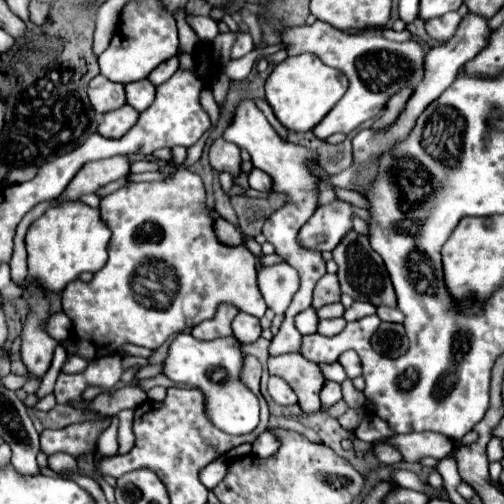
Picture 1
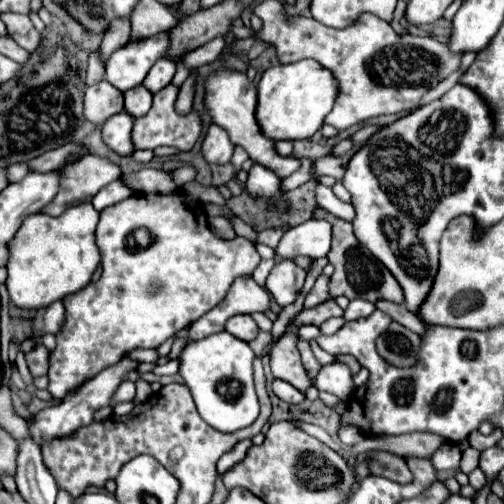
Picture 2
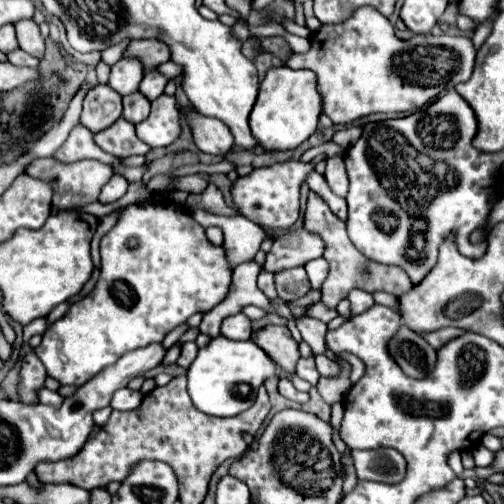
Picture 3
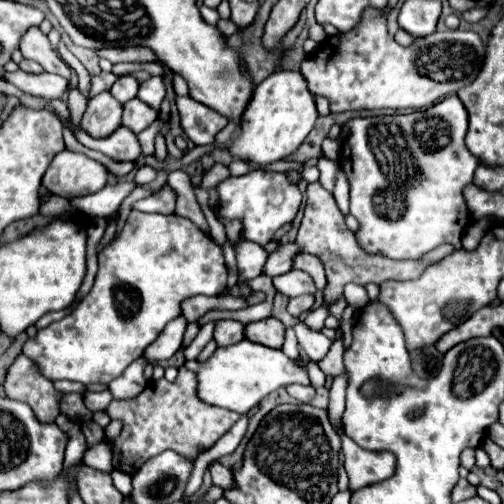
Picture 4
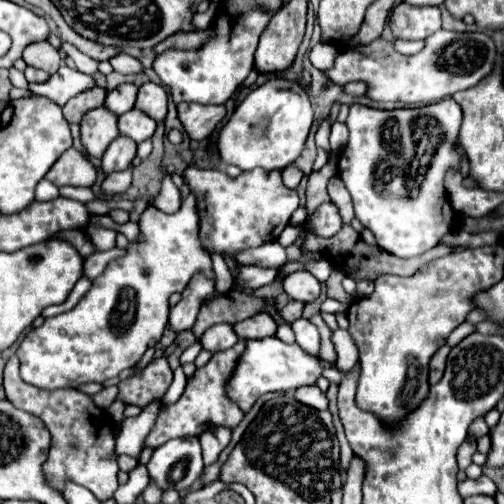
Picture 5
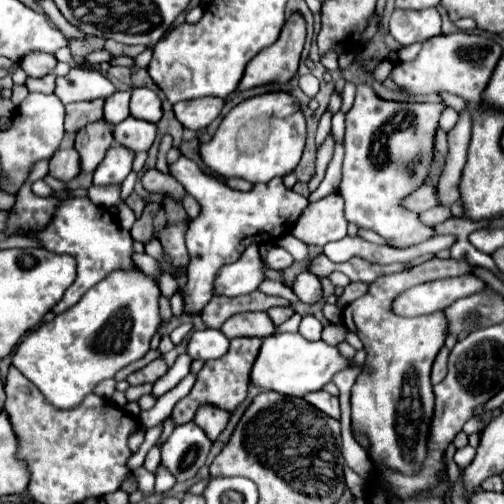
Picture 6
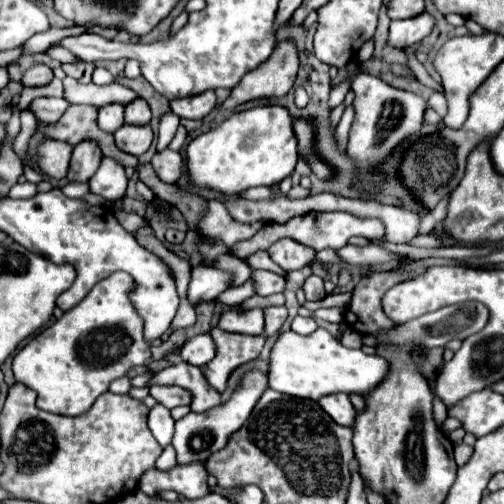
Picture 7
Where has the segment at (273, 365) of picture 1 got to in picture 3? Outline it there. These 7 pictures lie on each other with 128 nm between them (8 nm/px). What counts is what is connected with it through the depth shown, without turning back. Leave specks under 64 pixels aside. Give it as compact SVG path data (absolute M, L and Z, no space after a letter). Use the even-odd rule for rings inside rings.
M318 302L318 304L314 304L312 308L308 308L304 316L316 318L316 320L320 320L320 322L328 324L332 318L336 318L336 316L338 316L338 312L336 312L334 308L328 308L328 306L324 306L322 302ZM266 326L256 334L256 344L274 360L278 366L288 372L296 374L296 362L300 358L298 344L292 338L286 326Z

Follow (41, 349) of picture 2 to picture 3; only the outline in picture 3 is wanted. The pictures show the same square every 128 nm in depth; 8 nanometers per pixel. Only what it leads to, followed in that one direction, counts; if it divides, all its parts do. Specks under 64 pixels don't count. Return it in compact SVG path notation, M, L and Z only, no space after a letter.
M34 352L30 356L24 356L20 378L22 378L22 382L20 382L20 398L22 398L22 402L38 404L36 390L40 390L44 386L46 368L44 368L44 364L40 362L40 358Z

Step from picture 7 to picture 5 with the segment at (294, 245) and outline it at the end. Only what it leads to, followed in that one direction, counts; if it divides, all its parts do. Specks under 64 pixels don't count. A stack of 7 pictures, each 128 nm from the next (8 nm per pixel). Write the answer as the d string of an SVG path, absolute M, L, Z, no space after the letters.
M278 242L262 244L258 248L238 250L234 254L236 262L242 266L284 266L288 262L286 250Z

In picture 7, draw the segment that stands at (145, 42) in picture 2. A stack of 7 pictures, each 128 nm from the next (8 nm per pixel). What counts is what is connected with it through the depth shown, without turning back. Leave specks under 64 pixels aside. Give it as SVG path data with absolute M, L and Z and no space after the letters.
M108 104L108 106L100 108L98 124L102 130L116 132L116 128L120 128L124 124L124 106L122 104Z

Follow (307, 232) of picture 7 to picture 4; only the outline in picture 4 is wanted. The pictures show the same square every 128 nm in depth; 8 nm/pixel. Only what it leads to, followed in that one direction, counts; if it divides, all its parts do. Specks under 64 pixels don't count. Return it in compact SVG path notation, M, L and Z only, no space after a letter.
M456 94L446 96L442 102L434 104L428 110L418 110L412 114L398 114L398 116L378 116L378 118L354 118L348 122L350 126L350 134L346 138L346 142L342 144L342 166L346 170L346 176L350 180L350 214L358 220L358 230L356 230L356 240L360 244L360 248L368 254L380 254L384 258L392 258L392 260L420 260L424 254L428 254L430 250L440 246L440 244L454 244L456 248L462 248L462 232L470 220L470 212L468 212L468 204L464 200L464 186L472 184L474 172L480 164L480 160L466 148L464 144L464 136L468 130L468 112L464 108L464 104L460 102L460 98Z

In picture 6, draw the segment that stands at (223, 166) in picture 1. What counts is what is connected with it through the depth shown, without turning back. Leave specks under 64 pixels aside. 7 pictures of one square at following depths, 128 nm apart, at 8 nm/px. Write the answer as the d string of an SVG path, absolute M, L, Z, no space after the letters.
M198 98L198 100L174 104L174 112L184 128L200 130L206 128L214 118L218 118L222 106L224 100L220 98Z

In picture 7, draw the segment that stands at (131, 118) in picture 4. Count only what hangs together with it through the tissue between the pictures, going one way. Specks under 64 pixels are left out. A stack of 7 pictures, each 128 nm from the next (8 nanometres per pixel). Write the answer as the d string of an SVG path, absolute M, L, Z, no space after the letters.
M124 124L116 130L114 134L116 138L116 146L132 156L140 156L144 154L150 144L152 144L152 128L150 124L144 124L144 126L134 126L134 124Z

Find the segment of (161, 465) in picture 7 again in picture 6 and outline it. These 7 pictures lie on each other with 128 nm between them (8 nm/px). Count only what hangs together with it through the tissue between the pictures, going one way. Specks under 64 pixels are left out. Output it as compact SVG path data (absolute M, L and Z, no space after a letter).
M158 466L158 474L156 474L156 492L162 494L162 492L168 492L172 490L176 484L176 480L172 480L172 476L168 476L168 472L164 472L160 466Z

